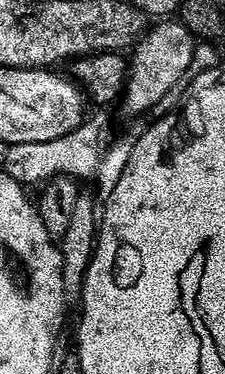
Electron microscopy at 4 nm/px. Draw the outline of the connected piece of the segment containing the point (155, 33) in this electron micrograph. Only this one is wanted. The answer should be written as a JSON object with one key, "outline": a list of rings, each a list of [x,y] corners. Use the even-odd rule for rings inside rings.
{"outline":[[[172,22],[157,23],[160,25],[157,28],[155,25],[131,53],[128,85],[124,88],[122,104],[136,116],[158,107],[183,82],[184,75],[196,60],[198,41],[191,30],[182,22],[168,23]]]}

